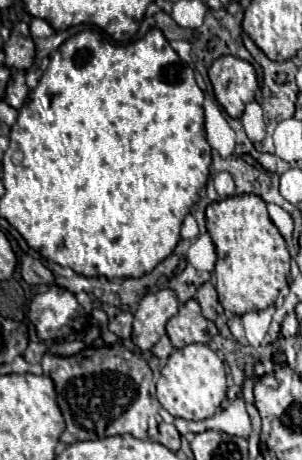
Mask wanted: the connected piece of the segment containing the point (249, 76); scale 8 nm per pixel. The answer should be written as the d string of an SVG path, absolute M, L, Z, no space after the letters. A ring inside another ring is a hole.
M221 56L209 68L209 78L217 102L231 118L241 118L245 104L255 100L259 88L255 68L235 56Z

